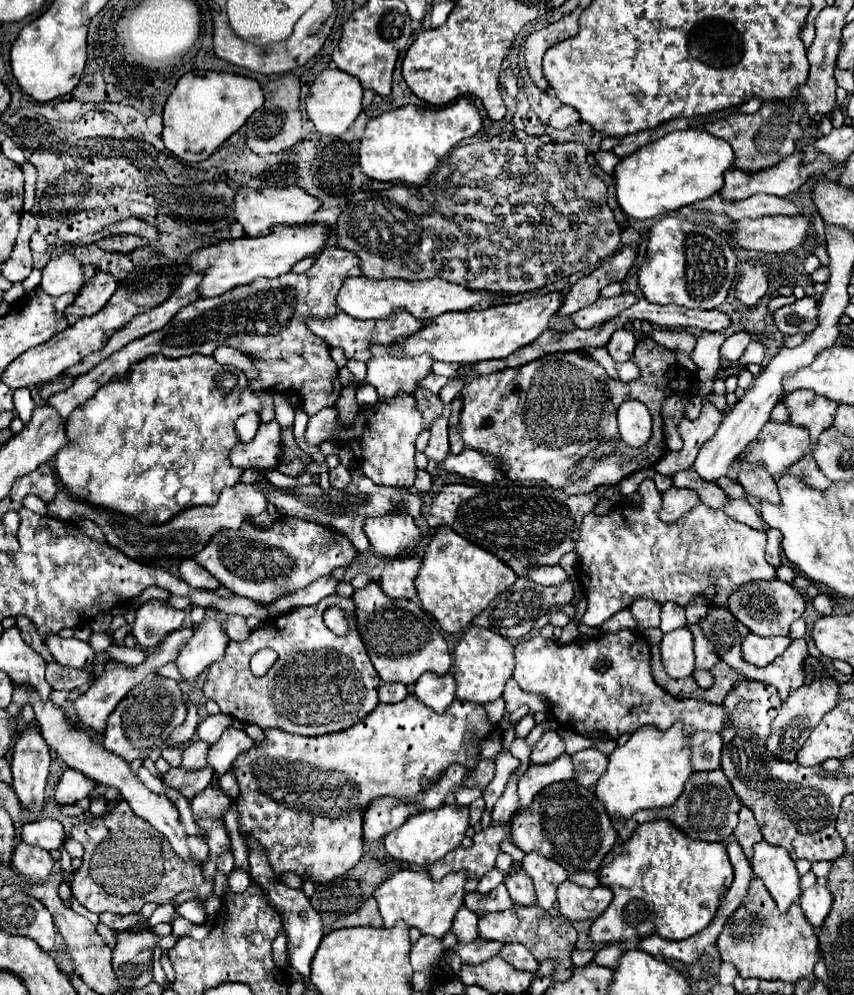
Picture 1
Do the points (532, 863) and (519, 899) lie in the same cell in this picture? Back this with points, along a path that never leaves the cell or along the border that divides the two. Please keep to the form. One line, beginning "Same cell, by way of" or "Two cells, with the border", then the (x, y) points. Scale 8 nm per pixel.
Two cells, with the border (519, 868), (522, 869), (522, 871), (525, 871), (526, 875), (529, 875), (530, 879), (533, 881), (534, 889), (537, 895), (537, 905)

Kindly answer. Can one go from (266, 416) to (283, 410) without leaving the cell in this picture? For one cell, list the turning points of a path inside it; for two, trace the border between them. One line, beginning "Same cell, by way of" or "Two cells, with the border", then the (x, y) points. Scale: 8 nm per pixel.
Two cells, with the border (266, 390), (274, 398), (274, 421)

